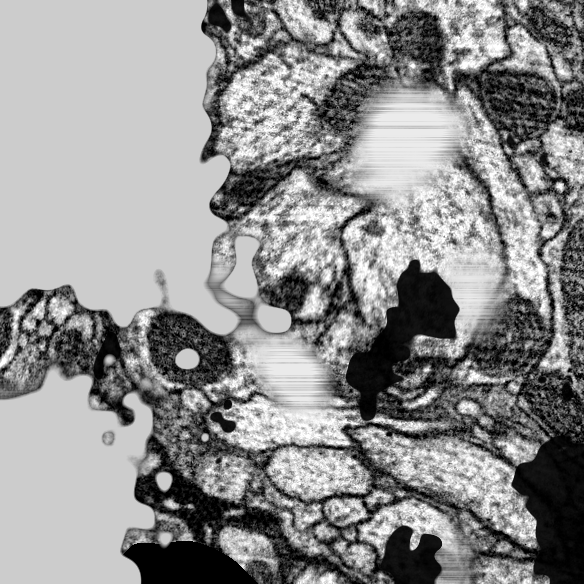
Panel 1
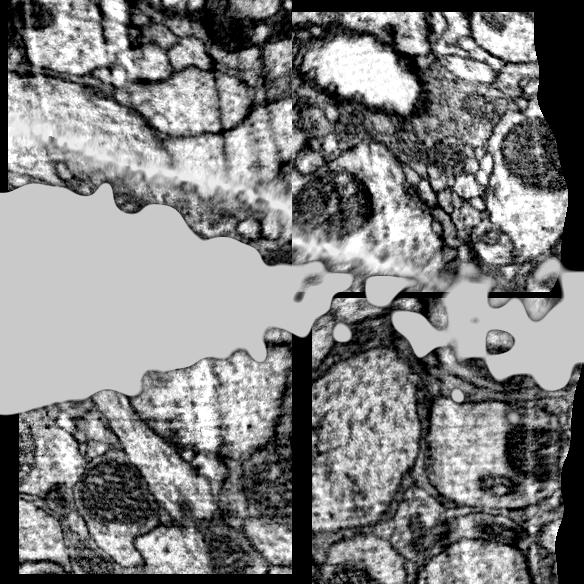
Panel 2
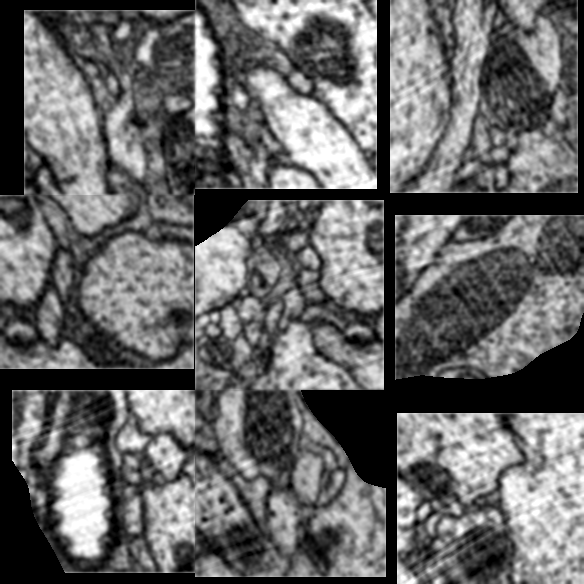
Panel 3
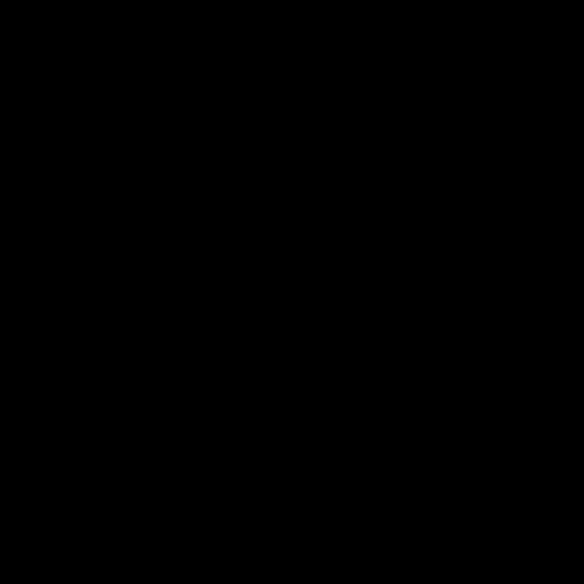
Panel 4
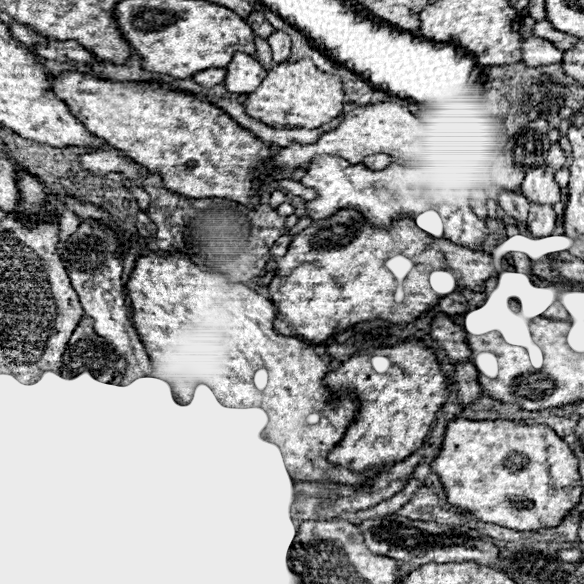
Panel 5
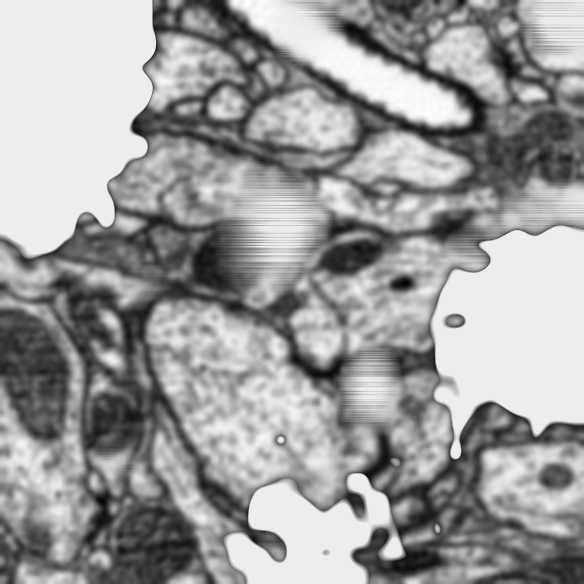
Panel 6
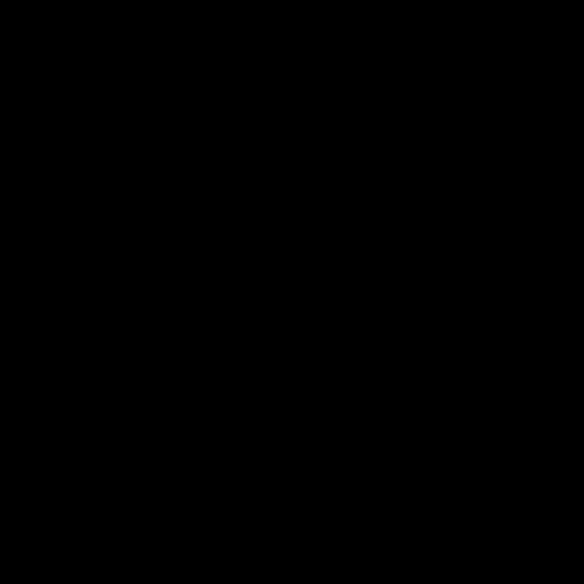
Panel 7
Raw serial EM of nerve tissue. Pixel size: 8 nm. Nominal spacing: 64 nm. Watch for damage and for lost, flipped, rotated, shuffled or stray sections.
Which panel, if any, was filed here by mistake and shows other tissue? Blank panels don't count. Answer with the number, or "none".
none

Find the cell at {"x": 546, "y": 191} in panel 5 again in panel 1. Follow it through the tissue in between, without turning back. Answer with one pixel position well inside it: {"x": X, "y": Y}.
{"x": 58, "y": 307}

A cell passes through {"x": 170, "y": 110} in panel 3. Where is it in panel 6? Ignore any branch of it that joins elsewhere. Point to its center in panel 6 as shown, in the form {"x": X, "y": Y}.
{"x": 62, "y": 306}

